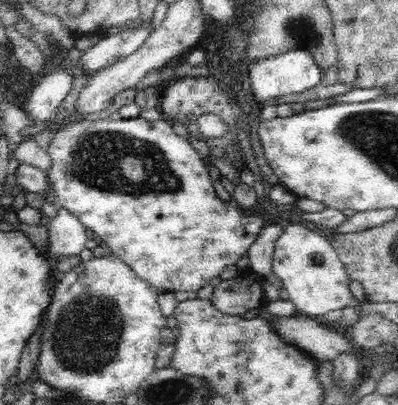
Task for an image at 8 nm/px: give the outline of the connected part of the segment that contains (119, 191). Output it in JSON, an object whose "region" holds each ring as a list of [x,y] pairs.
{"region":[[[107,117],[95,121],[84,120],[79,123],[72,123],[60,129],[51,138],[47,148],[51,158],[51,165],[46,173],[48,183],[54,189],[58,205],[74,215],[87,230],[91,230],[98,238],[102,238],[103,243],[112,250],[111,254],[125,262],[138,275],[138,278],[146,281],[160,292],[168,290],[175,293],[185,293],[191,290],[198,291],[200,288],[204,289],[212,278],[216,278],[221,274],[226,266],[235,265],[238,260],[248,253],[259,232],[270,220],[258,215],[253,210],[246,214],[246,211],[238,209],[231,201],[224,202],[220,200],[212,186],[210,172],[203,159],[198,155],[198,152],[188,139],[176,134],[172,126],[173,123],[168,122],[168,120],[149,121],[138,117],[120,120],[112,120]]]}

